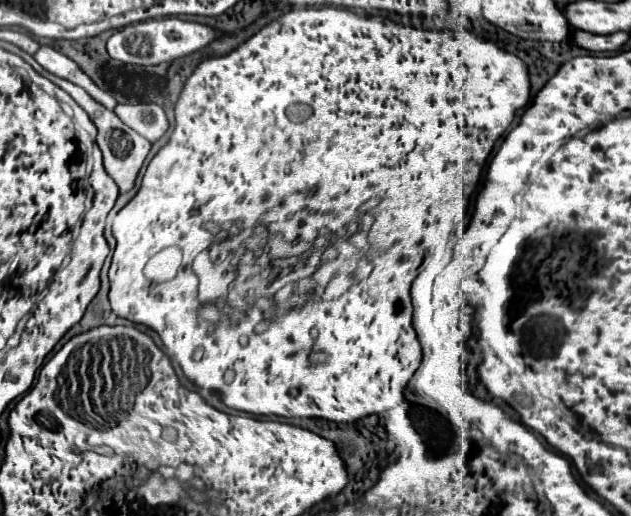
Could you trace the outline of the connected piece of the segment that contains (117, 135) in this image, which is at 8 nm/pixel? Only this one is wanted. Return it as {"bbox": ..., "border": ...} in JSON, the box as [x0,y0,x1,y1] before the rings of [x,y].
{"bbox":[37,64,151,194],"border":[[[37,64],[37,68],[39,68],[37,72],[39,72],[41,76],[47,76],[51,82],[55,82],[59,88],[63,88],[63,90],[89,114],[89,118],[93,120],[93,124],[95,124],[97,130],[99,130],[99,134],[97,134],[97,144],[99,144],[99,148],[101,148],[101,152],[103,152],[103,164],[105,164],[107,174],[115,180],[115,184],[119,186],[119,192],[121,192],[121,194],[125,194],[127,190],[131,190],[133,184],[135,184],[135,178],[137,178],[137,174],[139,174],[139,170],[141,170],[141,164],[143,164],[143,160],[145,160],[147,154],[149,154],[151,142],[145,140],[145,138],[141,138],[141,136],[139,136],[137,132],[133,132],[127,124],[123,124],[115,112],[105,110],[105,106],[101,106],[97,100],[93,100],[83,88],[75,86],[73,82],[69,82],[69,80],[65,80],[65,78],[59,78],[59,76],[47,72],[47,70],[41,68],[39,64]]]}

